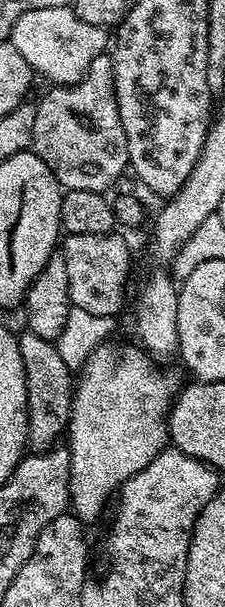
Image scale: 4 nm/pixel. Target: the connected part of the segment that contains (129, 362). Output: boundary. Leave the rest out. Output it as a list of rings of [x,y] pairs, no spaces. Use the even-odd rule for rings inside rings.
[[[103,342],[87,358],[86,363],[82,365],[76,376],[74,386],[74,401],[70,407],[70,422],[68,425],[68,447],[70,449],[70,502],[69,507],[72,509],[73,515],[82,521],[83,525],[90,526],[90,523],[101,514],[106,506],[106,502],[121,489],[122,484],[128,479],[135,476],[140,470],[144,470],[144,466],[148,466],[158,457],[159,454],[167,447],[168,444],[168,417],[171,408],[174,407],[176,393],[179,391],[180,383],[174,376],[161,376],[156,369],[153,368],[151,357],[147,355],[141,347],[135,346],[126,352],[123,360],[118,360],[118,352],[110,345],[110,342]]]

